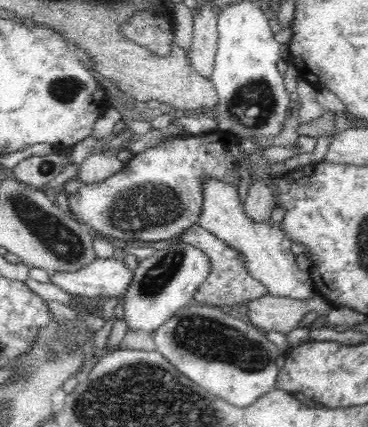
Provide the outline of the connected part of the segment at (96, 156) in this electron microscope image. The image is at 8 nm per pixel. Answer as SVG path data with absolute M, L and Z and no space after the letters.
M93 153L79 165L78 176L82 184L99 183L116 174L124 163L107 153Z

